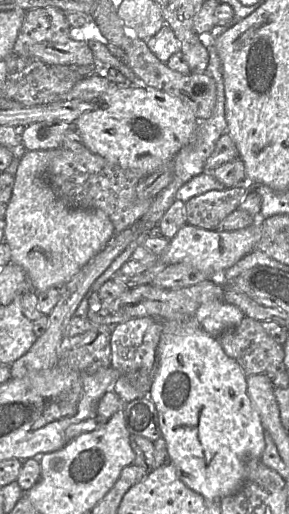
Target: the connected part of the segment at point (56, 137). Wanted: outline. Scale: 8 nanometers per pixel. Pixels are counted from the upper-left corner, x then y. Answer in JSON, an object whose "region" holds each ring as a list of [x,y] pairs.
{"region":[[[43,121],[19,128],[26,150],[51,150],[60,148],[67,130],[75,128],[74,122]]]}

